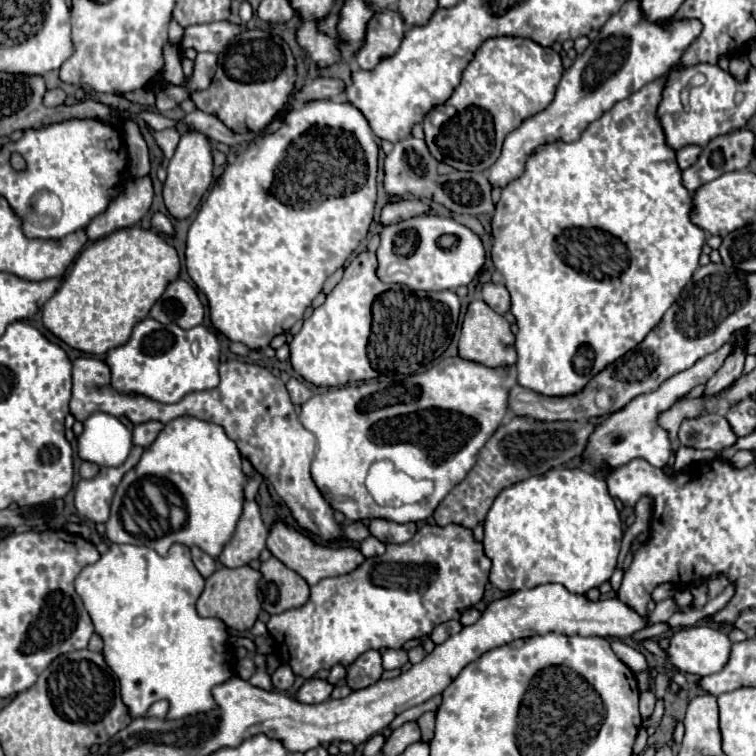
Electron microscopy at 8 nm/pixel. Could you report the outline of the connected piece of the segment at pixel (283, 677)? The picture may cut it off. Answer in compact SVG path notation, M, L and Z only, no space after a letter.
M281 664L275 674L271 676L271 682L277 690L289 690L295 684L295 674L291 672L291 668L287 664Z

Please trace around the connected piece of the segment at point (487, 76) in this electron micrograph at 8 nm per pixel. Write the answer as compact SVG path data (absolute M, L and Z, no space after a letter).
M499 36L499 38L485 40L479 46L479 50L475 52L475 58L471 60L471 64L465 68L461 84L455 88L455 92L447 100L451 106L459 106L459 112L439 128L423 126L425 142L427 142L431 156L437 162L449 164L455 170L487 172L497 162L497 158L501 156L505 136L509 132L513 132L525 118L533 116L535 112L541 112L553 100L555 86L559 84L561 74L563 74L561 56L555 50L543 48L529 38Z

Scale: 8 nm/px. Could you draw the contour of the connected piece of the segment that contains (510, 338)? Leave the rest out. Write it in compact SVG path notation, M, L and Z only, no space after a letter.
M473 300L467 308L463 328L461 328L461 338L459 338L459 356L489 368L511 368L517 364L517 354L515 354L515 336L509 328L509 322L493 312L483 300Z

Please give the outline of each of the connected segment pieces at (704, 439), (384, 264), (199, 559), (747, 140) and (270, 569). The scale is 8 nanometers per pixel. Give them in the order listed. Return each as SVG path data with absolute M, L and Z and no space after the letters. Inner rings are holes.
M705 414L701 418L683 420L679 428L679 444L721 452L737 442L737 434L721 414Z
M421 214L411 220L385 226L381 230L381 244L377 250L379 278L383 282L397 282L409 290L457 290L473 282L485 266L485 246L479 234L455 222L453 218L437 214ZM441 236L455 236L457 244L441 248ZM399 238L403 240L399 242Z
M191 548L191 554L193 554L193 564L203 578L209 578L217 570L217 560L213 556L201 552L199 548Z
M733 130L713 138L701 152L699 160L683 170L683 186L693 194L701 184L719 178L723 172L745 170L753 158L755 136L751 130Z
M269 558L261 564L263 578L259 580L259 600L269 614L281 614L291 608L299 608L309 598L307 582L293 570L289 570L277 558Z

